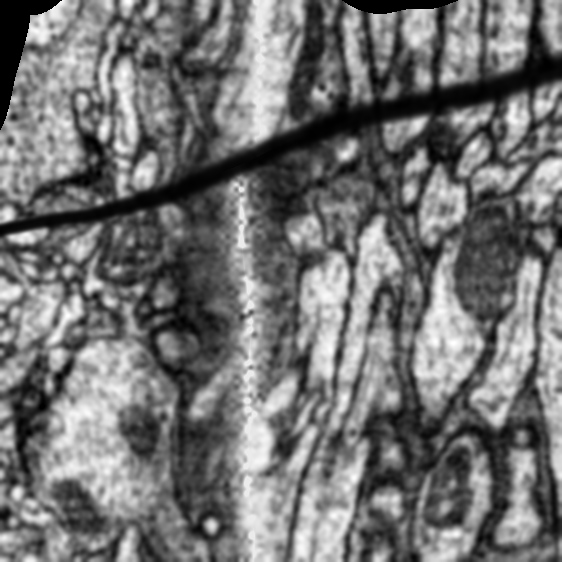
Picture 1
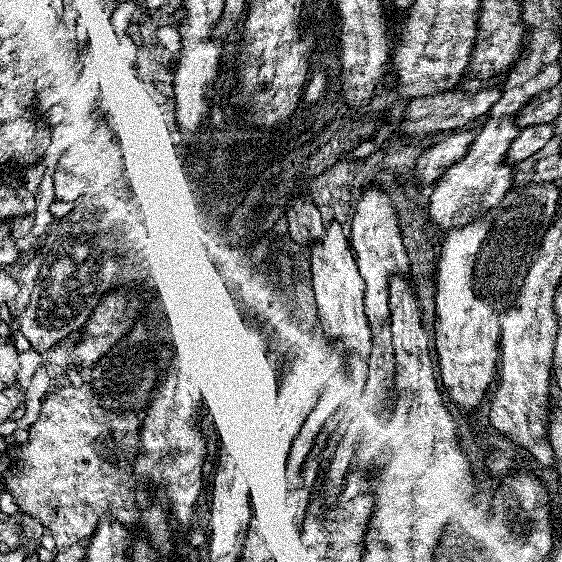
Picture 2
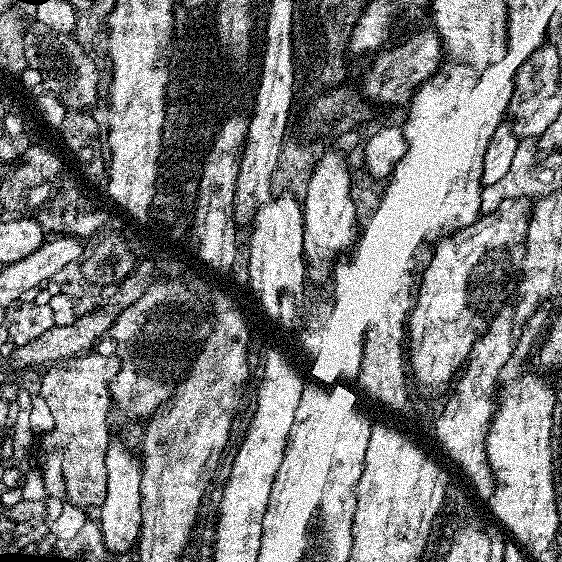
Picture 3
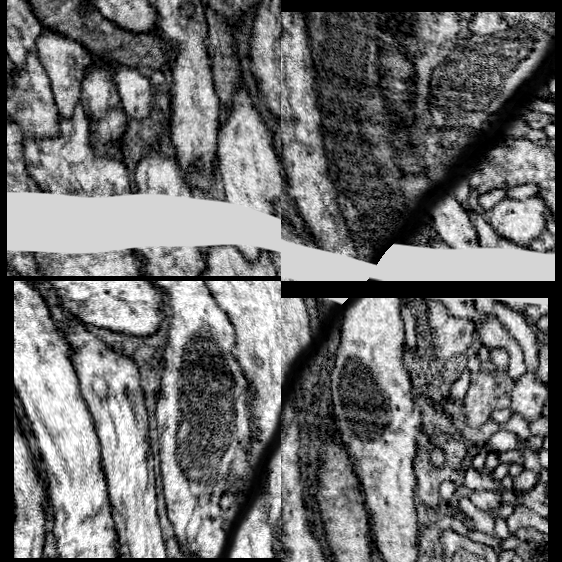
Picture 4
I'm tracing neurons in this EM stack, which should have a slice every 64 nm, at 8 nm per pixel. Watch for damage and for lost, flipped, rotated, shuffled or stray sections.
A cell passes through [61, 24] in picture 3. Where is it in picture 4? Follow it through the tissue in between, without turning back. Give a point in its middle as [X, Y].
[489, 21]

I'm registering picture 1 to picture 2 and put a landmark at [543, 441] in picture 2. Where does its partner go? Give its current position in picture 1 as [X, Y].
[497, 424]

